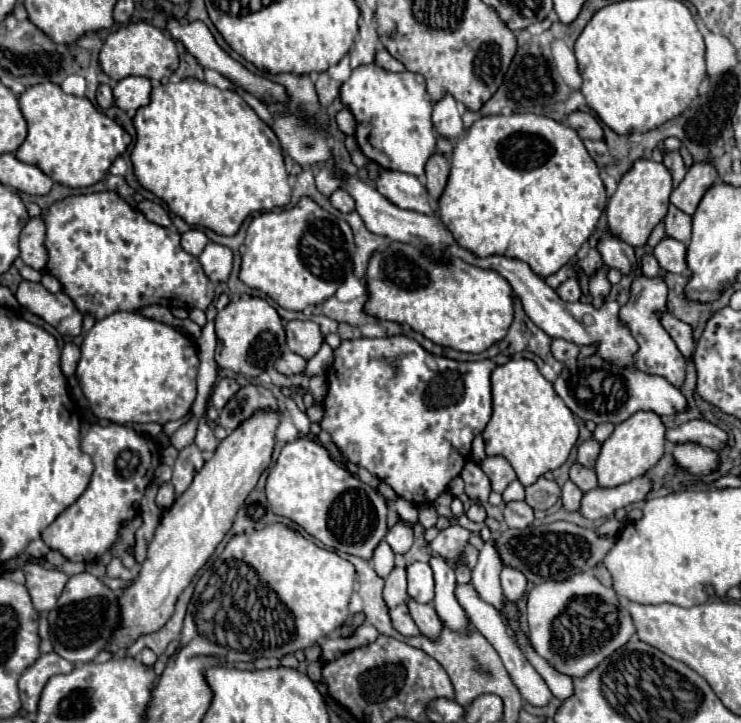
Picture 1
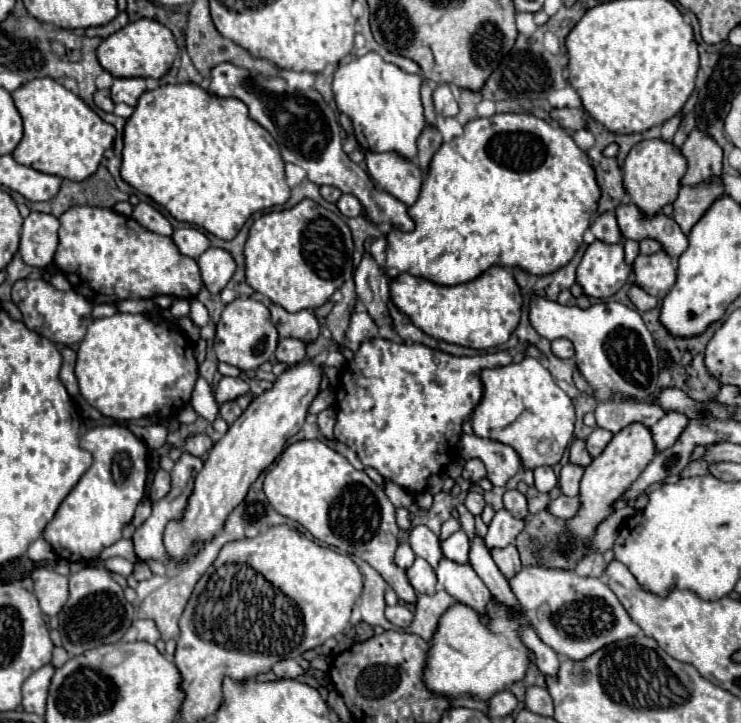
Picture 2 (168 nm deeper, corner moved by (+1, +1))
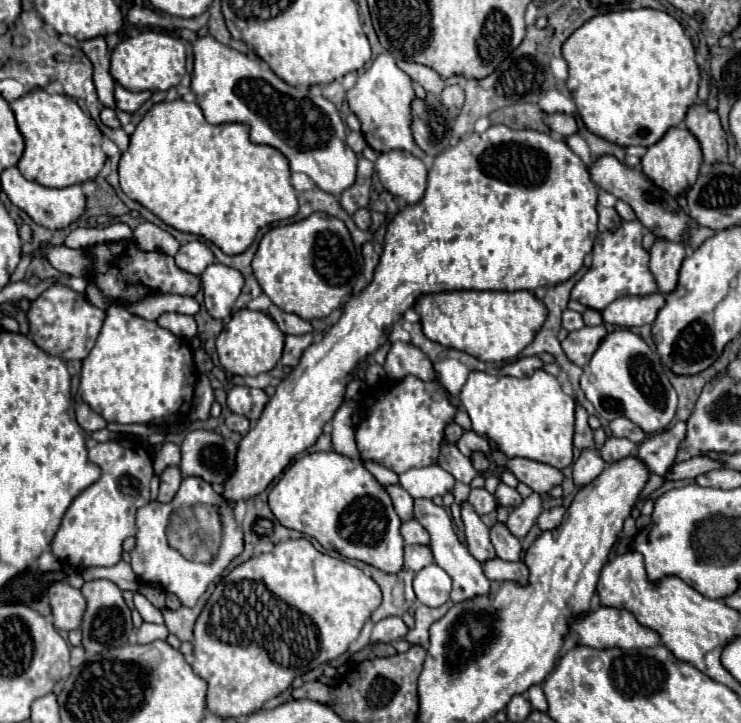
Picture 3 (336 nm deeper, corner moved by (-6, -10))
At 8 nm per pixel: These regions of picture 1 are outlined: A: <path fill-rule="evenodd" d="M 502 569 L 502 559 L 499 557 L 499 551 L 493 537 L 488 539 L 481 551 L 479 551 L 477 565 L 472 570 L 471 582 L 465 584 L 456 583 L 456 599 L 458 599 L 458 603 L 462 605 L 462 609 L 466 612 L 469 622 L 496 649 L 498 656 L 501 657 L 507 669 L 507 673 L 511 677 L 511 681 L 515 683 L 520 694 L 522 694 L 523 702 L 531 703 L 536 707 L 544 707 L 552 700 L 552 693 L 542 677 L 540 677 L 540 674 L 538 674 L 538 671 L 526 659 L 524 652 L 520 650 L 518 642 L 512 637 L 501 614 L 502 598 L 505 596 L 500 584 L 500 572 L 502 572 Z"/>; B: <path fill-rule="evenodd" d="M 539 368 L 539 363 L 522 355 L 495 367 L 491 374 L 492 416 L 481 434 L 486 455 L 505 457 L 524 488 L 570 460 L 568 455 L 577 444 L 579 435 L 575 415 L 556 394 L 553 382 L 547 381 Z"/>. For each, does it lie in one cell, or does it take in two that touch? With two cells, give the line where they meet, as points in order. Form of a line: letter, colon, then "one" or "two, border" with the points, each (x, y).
A: two, border (471, 582), (480, 597), (500, 610)
B: one

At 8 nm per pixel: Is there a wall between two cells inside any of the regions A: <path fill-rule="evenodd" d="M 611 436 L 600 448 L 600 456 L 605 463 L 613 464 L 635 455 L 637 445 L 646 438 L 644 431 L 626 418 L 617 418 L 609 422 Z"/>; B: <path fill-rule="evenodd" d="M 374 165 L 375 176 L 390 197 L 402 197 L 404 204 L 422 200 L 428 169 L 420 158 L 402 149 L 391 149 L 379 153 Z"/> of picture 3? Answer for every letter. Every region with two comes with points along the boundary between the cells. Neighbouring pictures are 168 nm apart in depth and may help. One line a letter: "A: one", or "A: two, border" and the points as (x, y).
A: two, border (611, 436), (629, 438), (636, 445)
B: one

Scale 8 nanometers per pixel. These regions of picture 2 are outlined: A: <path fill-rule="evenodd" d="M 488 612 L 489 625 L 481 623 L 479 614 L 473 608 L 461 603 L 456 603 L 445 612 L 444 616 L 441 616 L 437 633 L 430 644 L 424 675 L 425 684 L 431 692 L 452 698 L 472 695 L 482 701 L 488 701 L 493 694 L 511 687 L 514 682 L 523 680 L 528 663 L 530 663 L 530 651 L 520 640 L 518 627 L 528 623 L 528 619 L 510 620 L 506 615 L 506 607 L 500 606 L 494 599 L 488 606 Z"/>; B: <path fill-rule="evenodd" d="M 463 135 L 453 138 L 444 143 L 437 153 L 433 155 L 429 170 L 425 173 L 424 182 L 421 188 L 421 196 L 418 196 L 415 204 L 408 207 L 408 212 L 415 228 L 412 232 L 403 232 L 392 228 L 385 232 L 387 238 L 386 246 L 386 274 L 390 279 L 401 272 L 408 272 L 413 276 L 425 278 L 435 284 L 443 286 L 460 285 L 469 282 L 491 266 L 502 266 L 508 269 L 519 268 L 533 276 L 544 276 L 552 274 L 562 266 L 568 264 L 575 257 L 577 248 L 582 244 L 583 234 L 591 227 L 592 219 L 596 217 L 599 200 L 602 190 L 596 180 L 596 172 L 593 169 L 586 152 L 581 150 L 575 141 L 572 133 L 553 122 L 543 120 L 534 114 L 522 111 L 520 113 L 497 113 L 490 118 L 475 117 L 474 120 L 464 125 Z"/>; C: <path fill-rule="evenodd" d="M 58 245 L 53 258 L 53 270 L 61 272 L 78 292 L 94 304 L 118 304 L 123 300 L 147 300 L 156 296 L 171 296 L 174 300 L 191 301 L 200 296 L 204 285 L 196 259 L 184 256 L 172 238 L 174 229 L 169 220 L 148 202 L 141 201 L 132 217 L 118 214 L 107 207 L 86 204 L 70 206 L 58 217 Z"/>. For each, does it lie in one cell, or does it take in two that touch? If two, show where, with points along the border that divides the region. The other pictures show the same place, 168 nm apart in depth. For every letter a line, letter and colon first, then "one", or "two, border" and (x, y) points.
A: one
B: one
C: two, border (131, 217), (150, 231), (171, 237)

